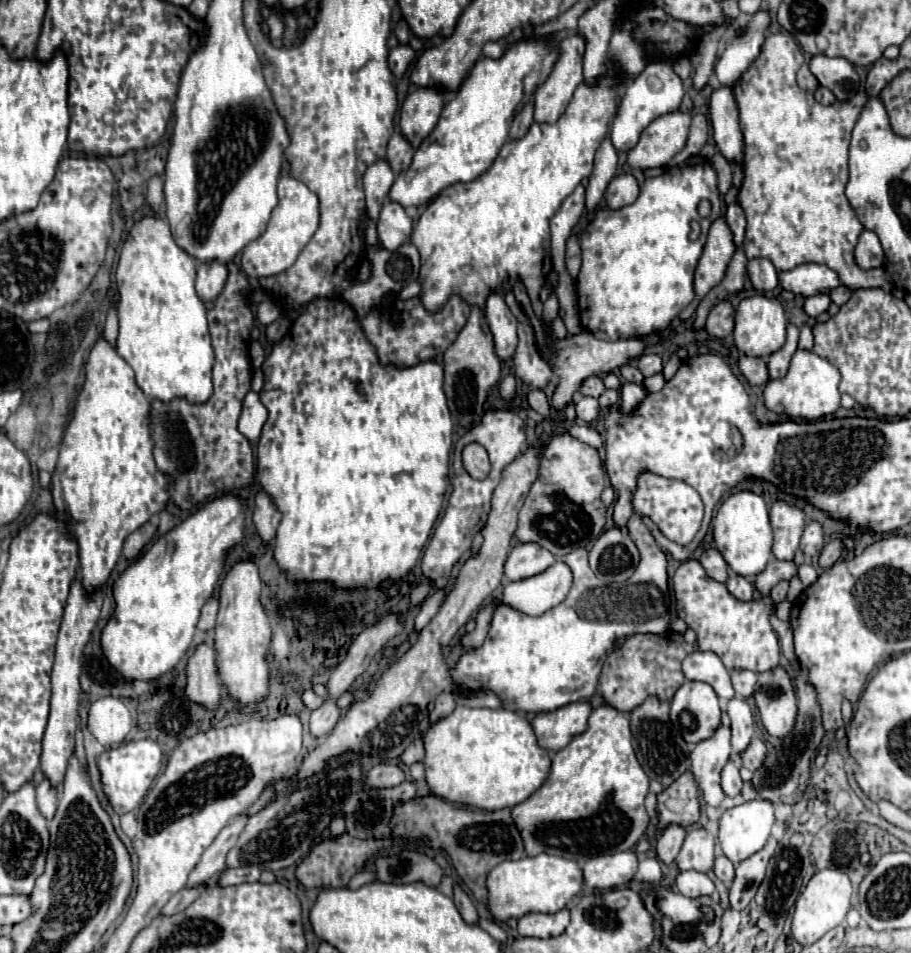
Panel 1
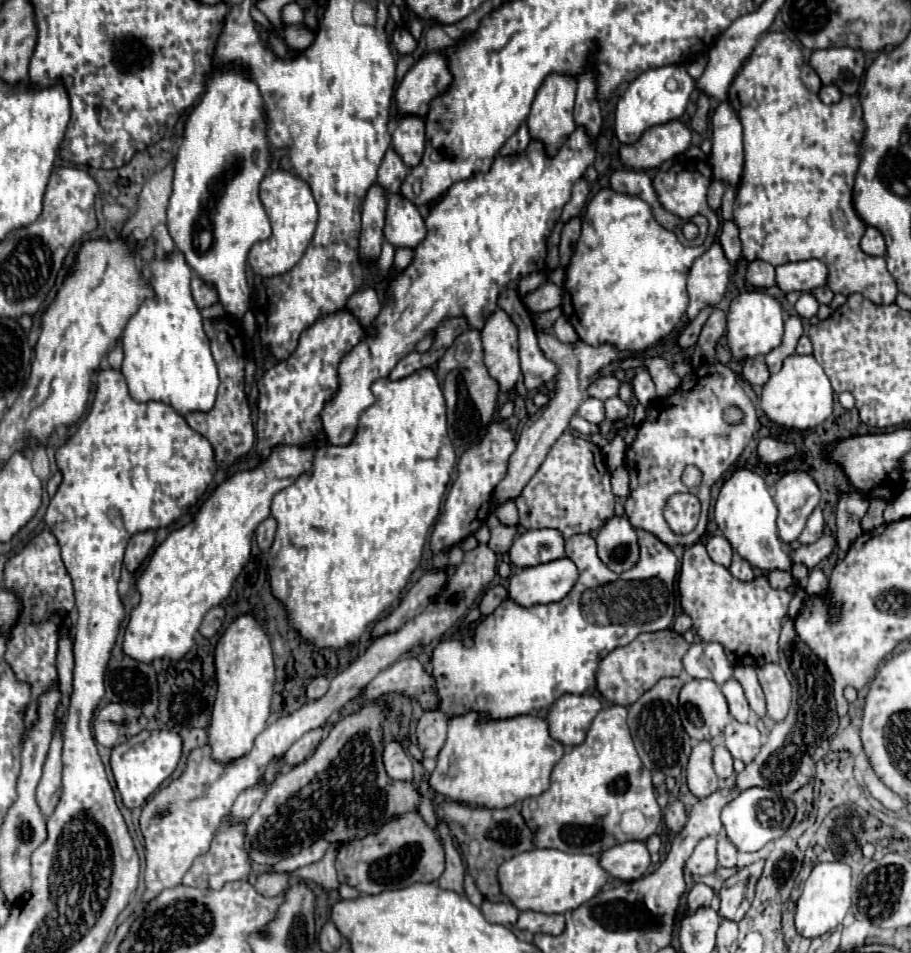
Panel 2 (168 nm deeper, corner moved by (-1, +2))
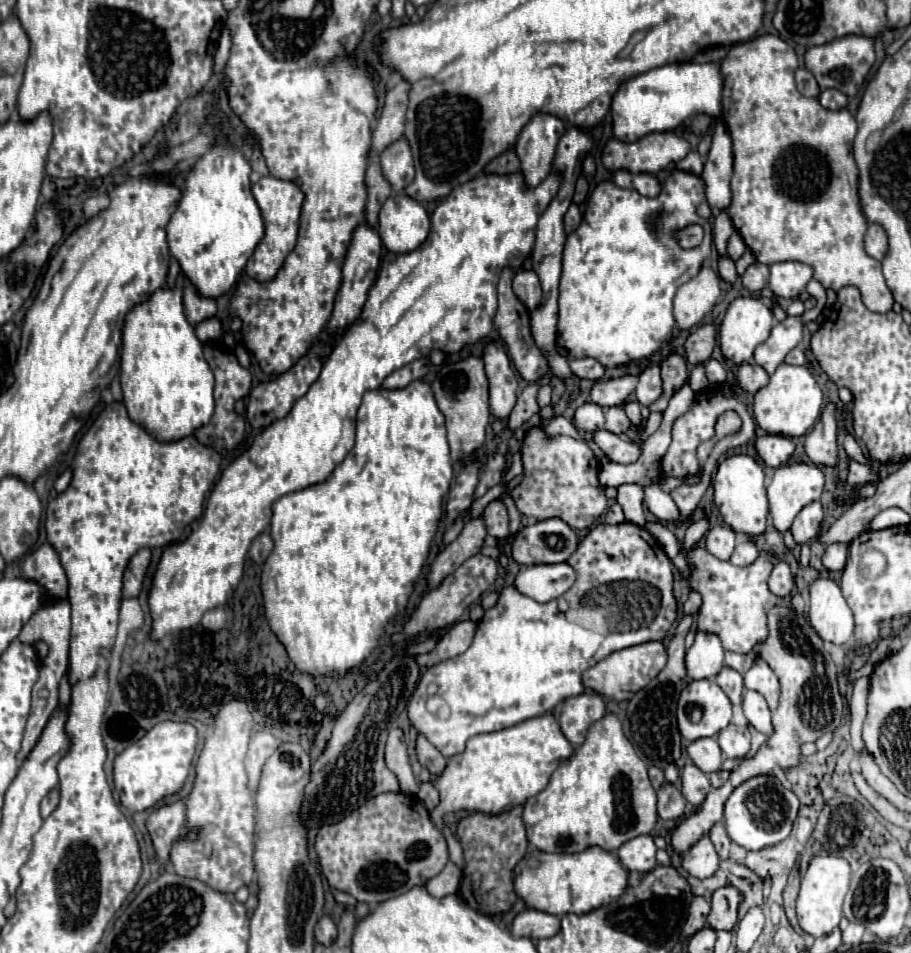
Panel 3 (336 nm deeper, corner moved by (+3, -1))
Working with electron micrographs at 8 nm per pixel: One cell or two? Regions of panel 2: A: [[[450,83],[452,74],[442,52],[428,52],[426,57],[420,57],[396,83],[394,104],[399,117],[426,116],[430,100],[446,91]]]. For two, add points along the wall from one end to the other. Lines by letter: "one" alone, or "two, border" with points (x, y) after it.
A: one

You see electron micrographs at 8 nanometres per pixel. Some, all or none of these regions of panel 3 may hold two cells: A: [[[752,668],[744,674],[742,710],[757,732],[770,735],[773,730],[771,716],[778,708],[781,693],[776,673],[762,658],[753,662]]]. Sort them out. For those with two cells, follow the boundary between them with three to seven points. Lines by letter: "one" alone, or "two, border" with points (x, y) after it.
A: two, border (745, 689), (757, 691), (772, 711)

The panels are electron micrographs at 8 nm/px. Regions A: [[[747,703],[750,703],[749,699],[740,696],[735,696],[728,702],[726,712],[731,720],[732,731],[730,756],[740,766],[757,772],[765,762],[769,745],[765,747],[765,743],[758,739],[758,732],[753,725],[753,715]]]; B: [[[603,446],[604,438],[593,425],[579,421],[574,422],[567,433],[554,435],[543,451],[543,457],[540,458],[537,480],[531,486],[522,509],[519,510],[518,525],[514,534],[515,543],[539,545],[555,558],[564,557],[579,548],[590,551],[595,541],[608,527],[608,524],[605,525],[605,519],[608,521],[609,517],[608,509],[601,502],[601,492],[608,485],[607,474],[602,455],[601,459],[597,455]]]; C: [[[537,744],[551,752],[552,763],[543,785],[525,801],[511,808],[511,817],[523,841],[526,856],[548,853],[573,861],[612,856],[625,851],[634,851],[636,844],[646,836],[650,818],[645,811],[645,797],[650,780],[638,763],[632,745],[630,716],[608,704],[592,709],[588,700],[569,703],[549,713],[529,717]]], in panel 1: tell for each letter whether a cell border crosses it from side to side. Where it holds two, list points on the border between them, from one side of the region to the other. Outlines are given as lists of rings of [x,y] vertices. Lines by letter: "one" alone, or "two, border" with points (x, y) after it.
A: two, border (756, 735), (740, 754), (739, 762)
B: two, border (567, 433), (583, 442), (599, 450)
C: two, border (592, 709), (588, 715), (584, 731), (578, 733), (562, 748), (557, 749), (551, 754)

